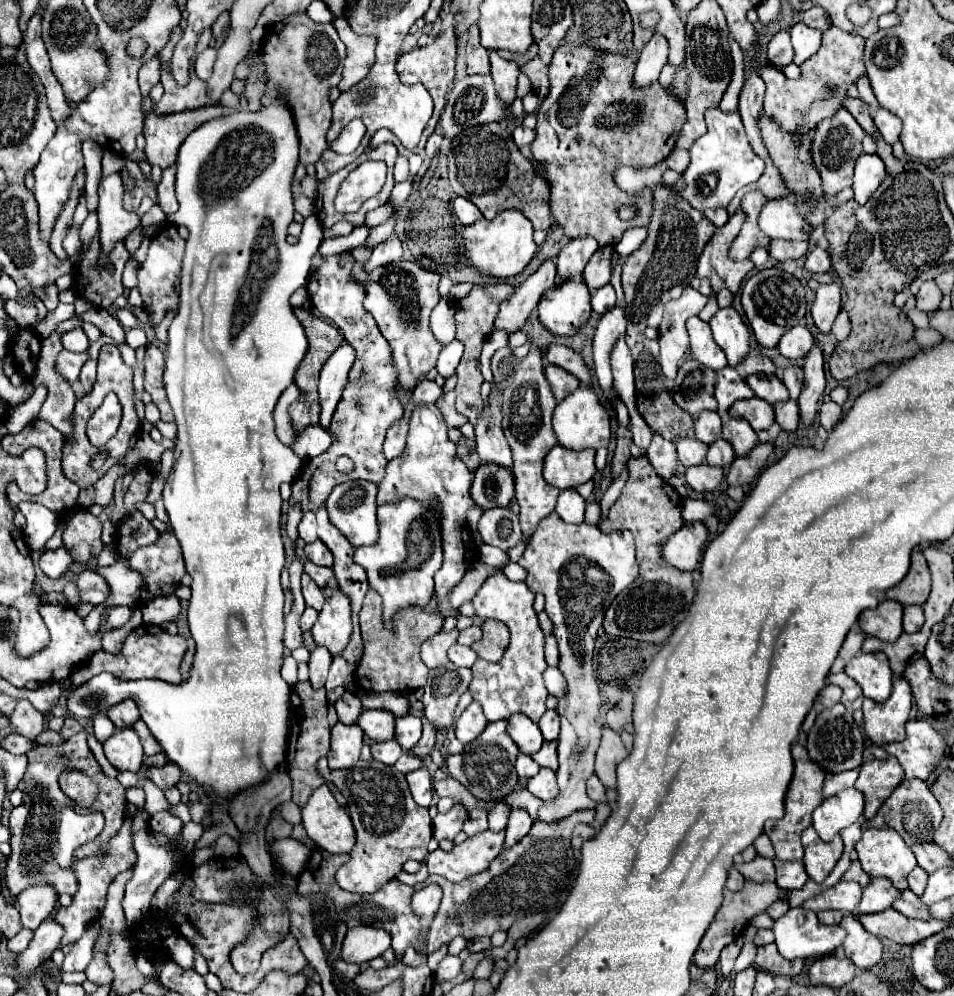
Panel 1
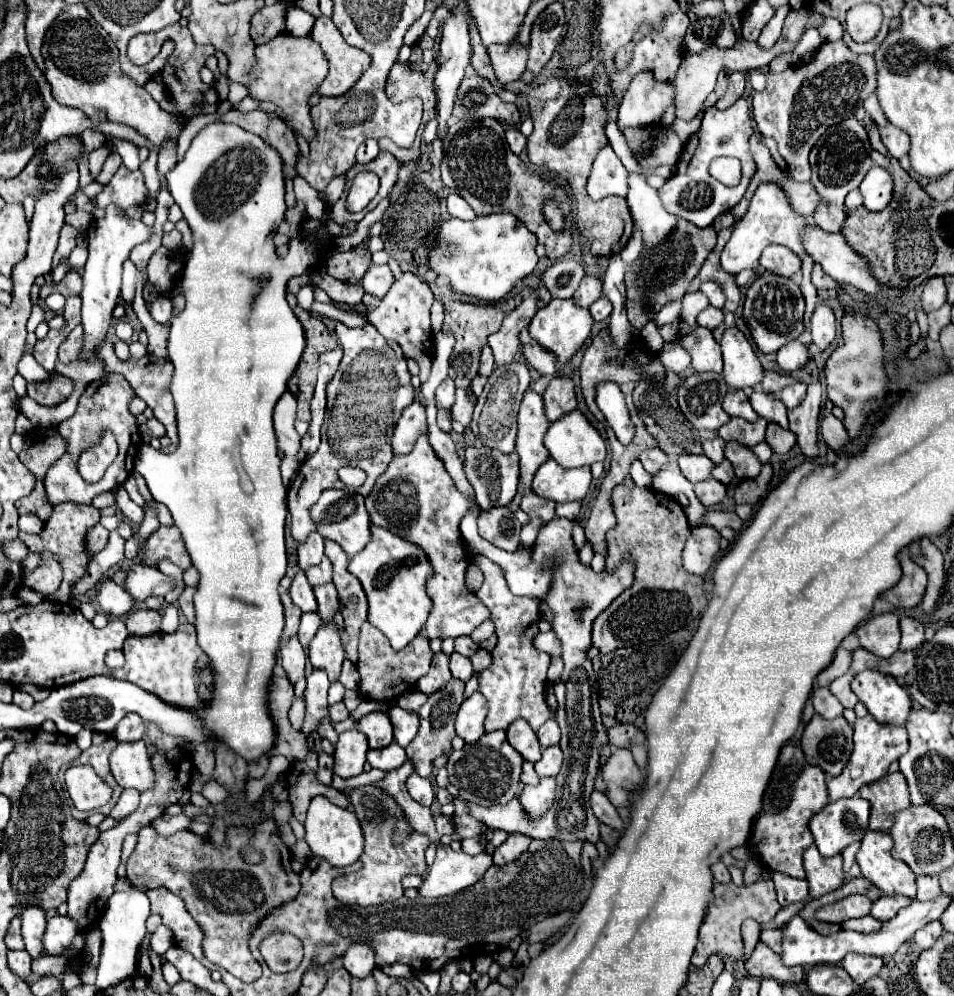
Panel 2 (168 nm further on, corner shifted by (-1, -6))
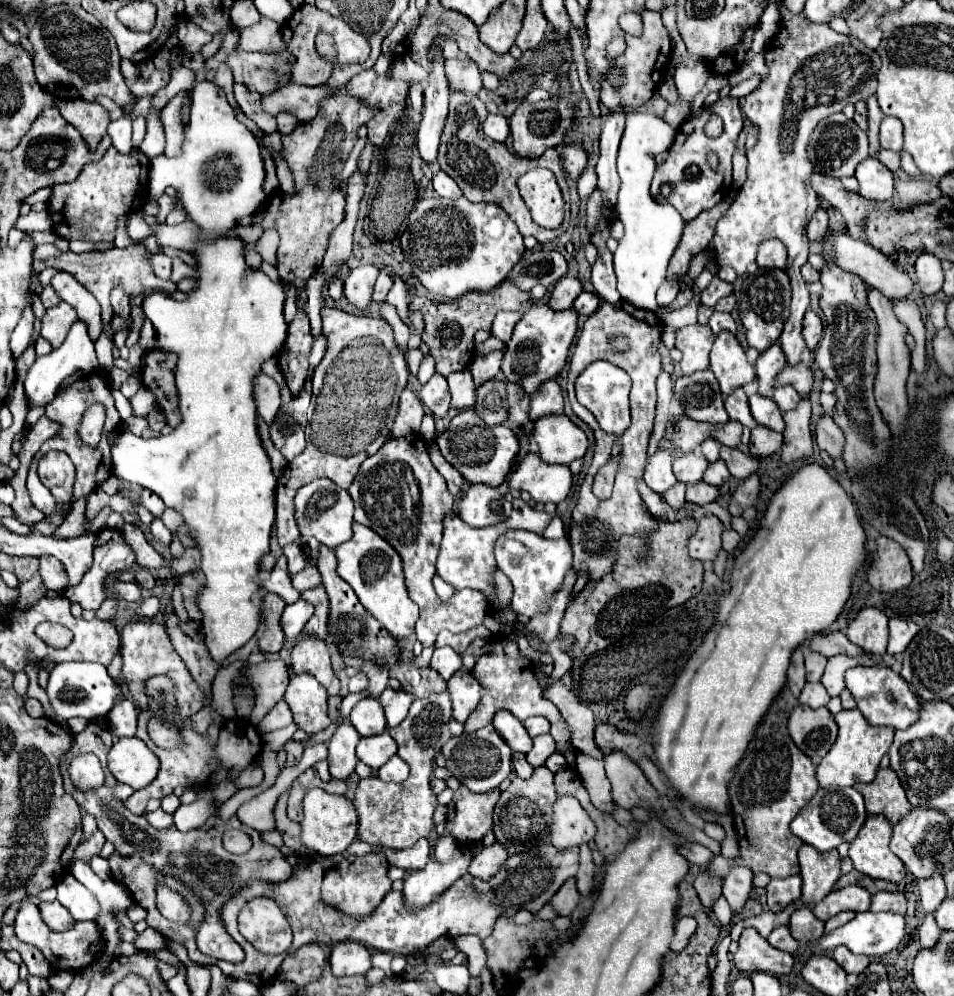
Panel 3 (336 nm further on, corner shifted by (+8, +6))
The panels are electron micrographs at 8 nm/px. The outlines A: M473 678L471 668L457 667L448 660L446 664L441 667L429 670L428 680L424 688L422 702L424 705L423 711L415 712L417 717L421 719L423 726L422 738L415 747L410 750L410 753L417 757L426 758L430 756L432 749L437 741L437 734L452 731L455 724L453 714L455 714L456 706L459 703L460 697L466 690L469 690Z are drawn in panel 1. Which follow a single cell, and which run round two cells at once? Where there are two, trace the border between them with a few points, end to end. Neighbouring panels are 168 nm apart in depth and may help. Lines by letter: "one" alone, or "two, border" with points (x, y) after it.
A: two, border (423, 711), (425, 716), (440, 732)

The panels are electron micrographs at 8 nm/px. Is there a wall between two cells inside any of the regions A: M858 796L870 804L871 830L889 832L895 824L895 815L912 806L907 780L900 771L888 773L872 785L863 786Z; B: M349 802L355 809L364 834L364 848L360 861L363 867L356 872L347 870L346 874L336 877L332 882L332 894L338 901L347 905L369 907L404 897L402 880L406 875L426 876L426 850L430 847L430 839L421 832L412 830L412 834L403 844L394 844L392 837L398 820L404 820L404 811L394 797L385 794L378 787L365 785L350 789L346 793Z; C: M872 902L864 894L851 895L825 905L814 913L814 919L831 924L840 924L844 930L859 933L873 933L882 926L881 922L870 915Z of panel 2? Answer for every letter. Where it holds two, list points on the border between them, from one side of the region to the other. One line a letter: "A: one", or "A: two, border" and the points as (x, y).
A: one
B: one
C: two, border (869, 915), (849, 918), (840, 924)

